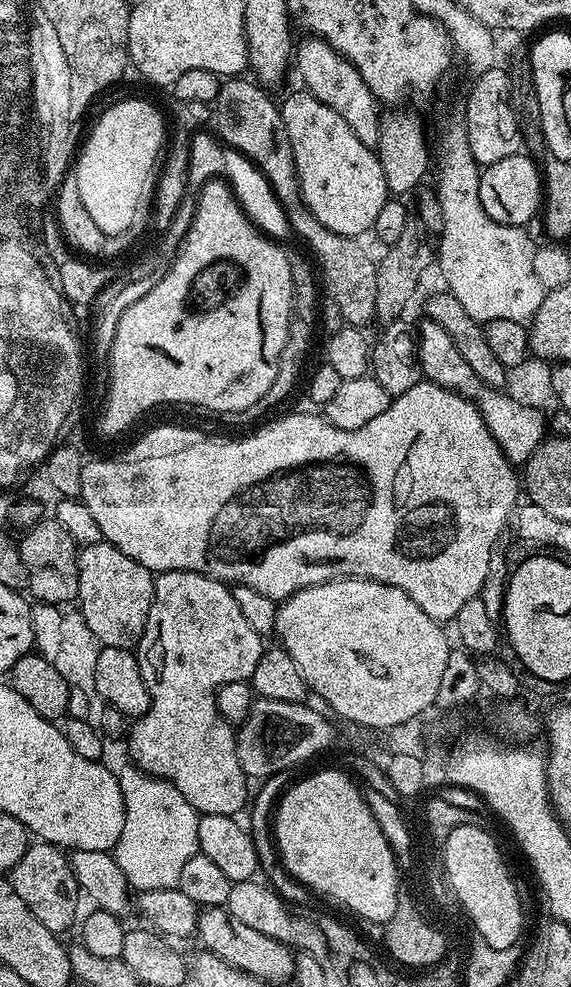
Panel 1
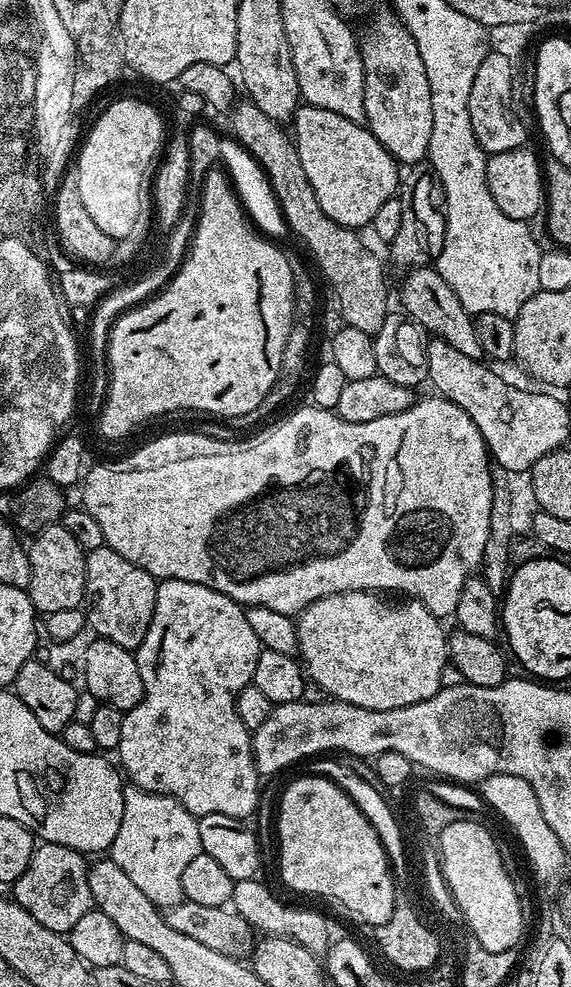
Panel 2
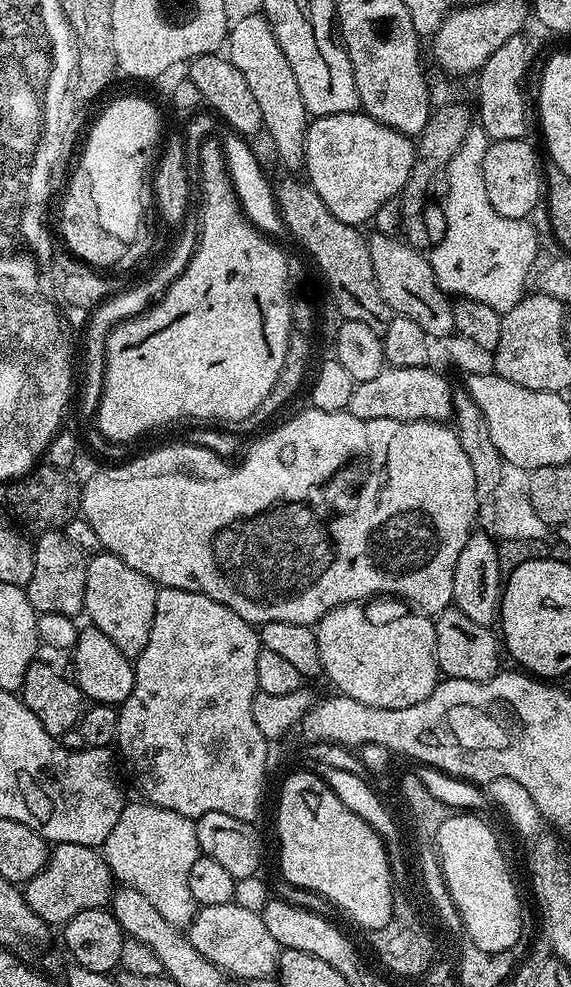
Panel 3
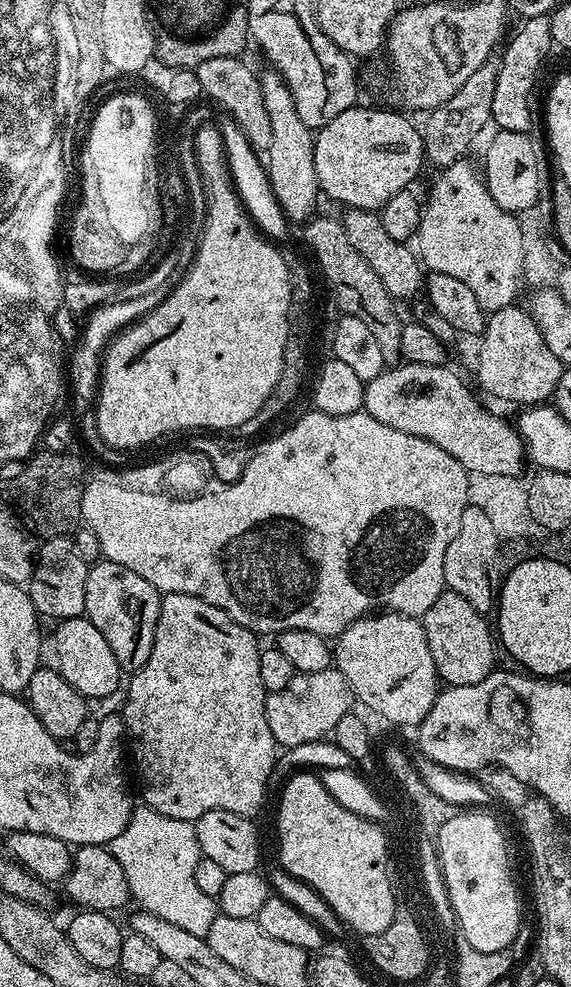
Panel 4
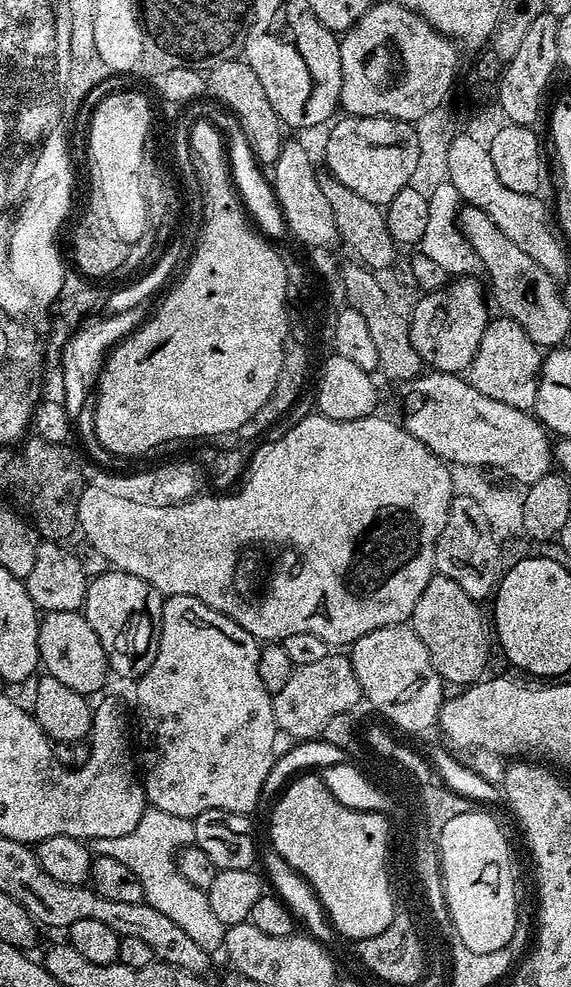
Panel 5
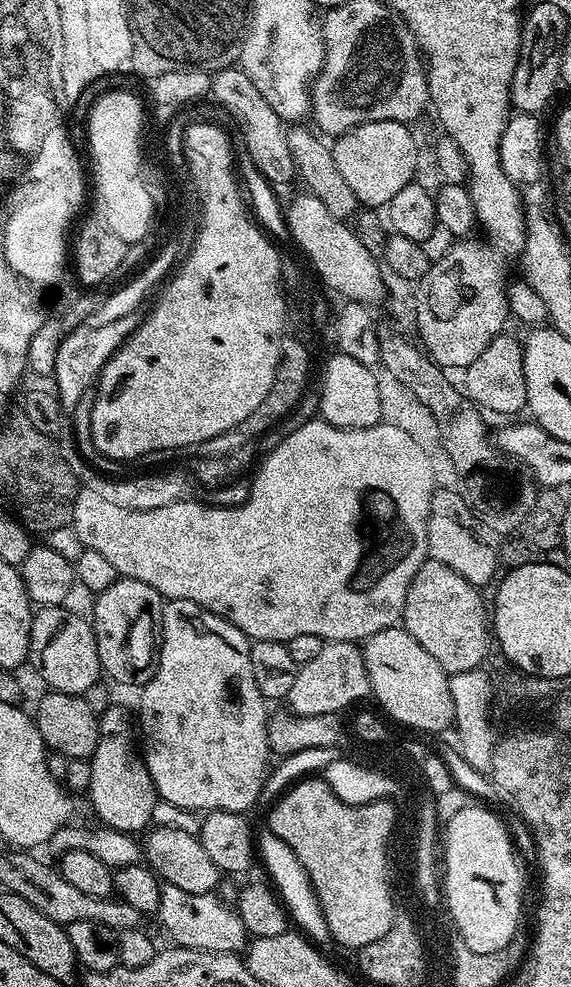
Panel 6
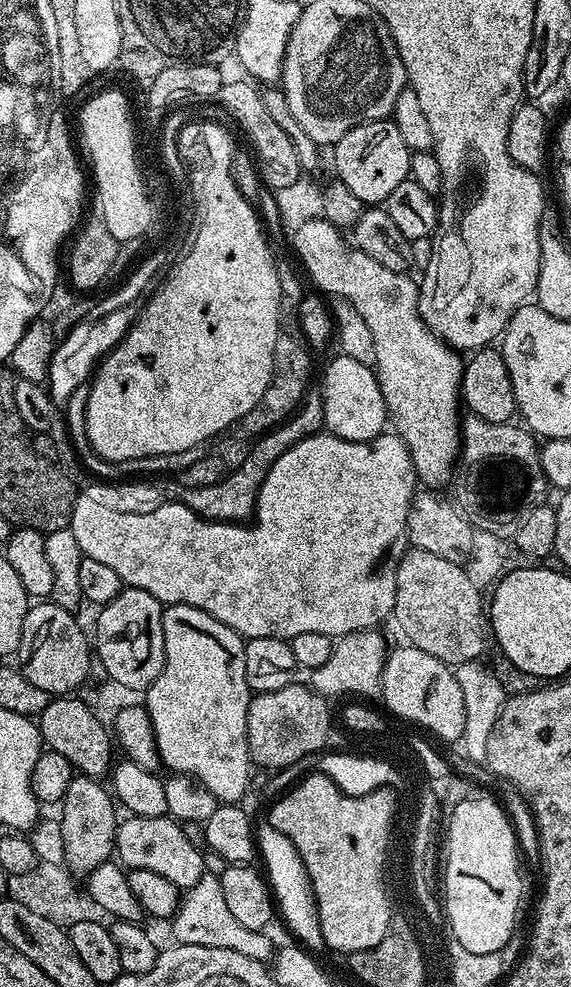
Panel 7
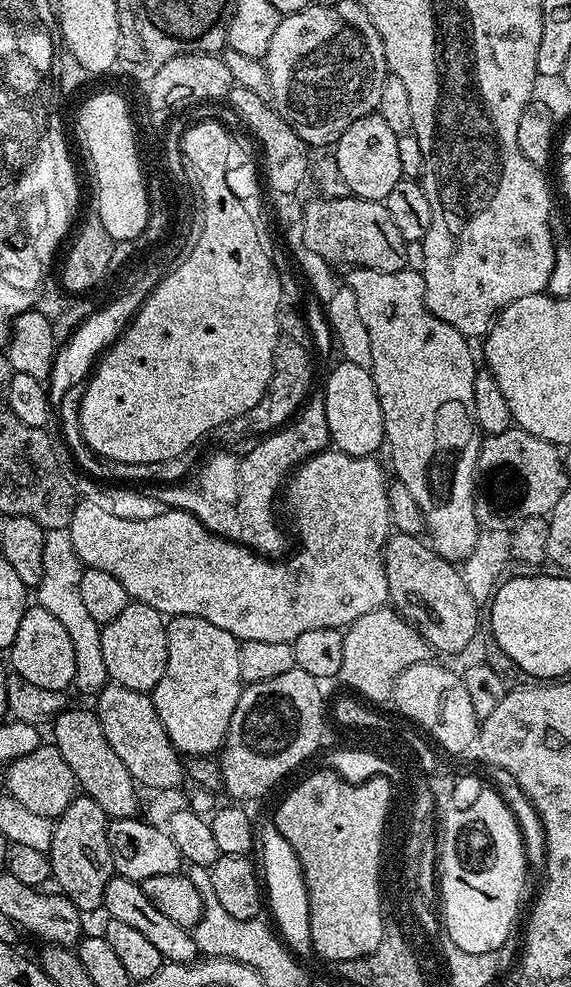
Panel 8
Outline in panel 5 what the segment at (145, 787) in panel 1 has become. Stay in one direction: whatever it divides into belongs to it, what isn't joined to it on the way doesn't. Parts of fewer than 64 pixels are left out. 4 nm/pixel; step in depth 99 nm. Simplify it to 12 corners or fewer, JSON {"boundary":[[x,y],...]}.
{"boundary":[[145,807],[122,838],[98,838],[142,882],[144,903],[209,954],[226,927],[205,889],[190,886],[178,853],[192,820]]}

